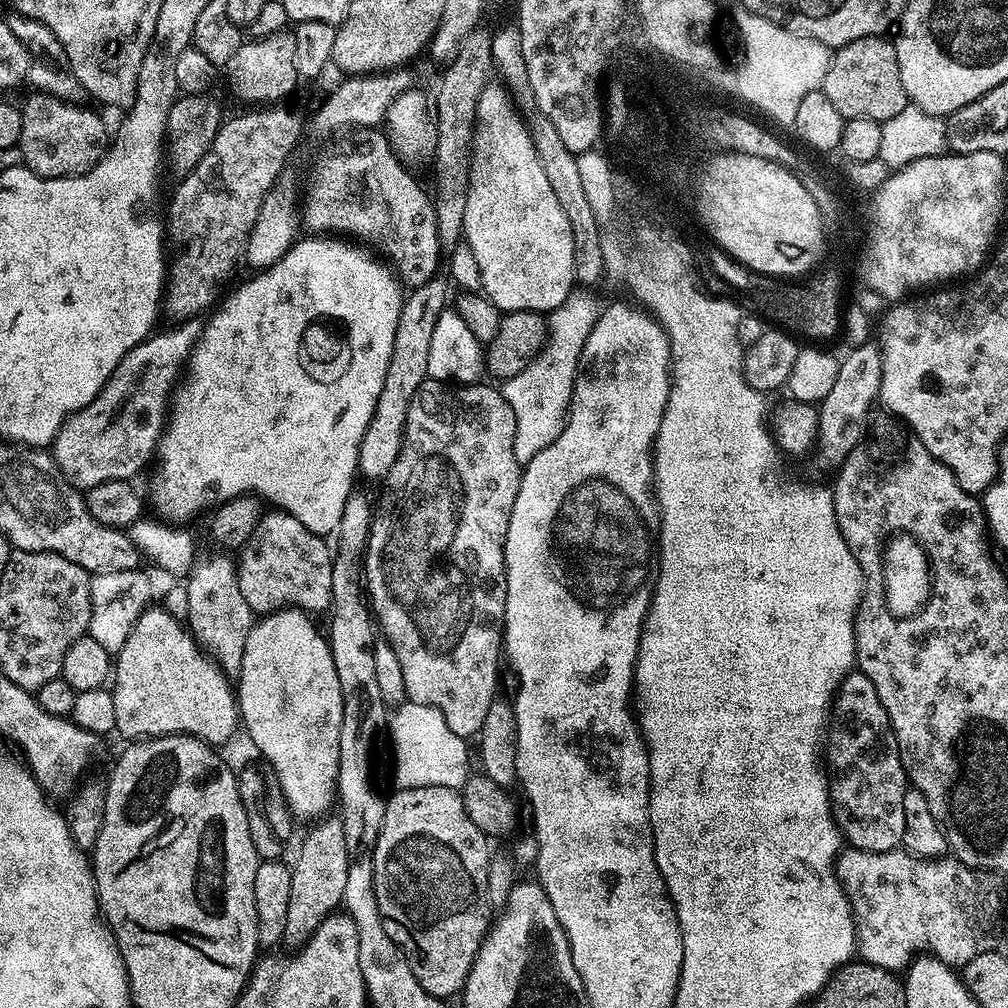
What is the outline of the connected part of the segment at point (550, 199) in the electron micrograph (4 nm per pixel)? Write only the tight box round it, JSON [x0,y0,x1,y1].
[463,82,577,314]

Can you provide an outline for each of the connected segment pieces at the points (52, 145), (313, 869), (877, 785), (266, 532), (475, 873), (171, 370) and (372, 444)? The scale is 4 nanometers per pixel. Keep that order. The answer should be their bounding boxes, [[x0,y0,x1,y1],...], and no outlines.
[[19,92,110,178],[283,818,348,945],[826,670,910,852],[235,510,333,614],[374,786,490,998],[50,318,202,490],[359,274,450,478]]

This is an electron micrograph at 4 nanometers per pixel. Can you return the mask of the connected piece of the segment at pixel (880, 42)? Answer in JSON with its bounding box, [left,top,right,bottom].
[822,36,910,122]

